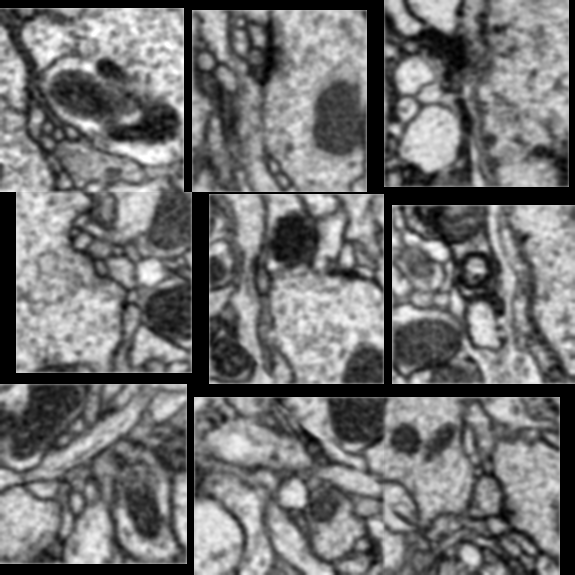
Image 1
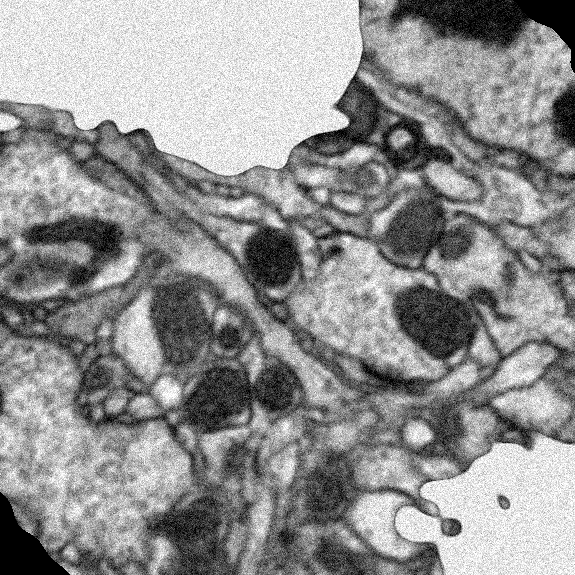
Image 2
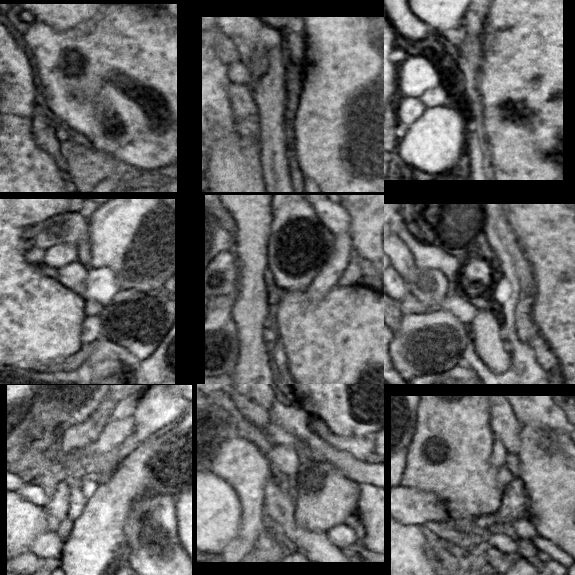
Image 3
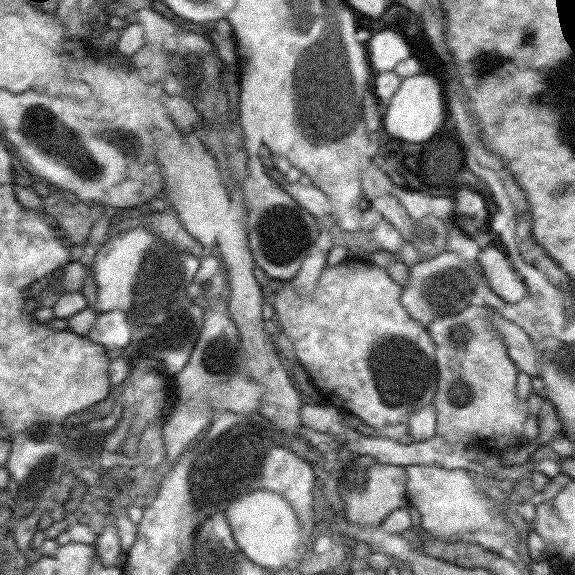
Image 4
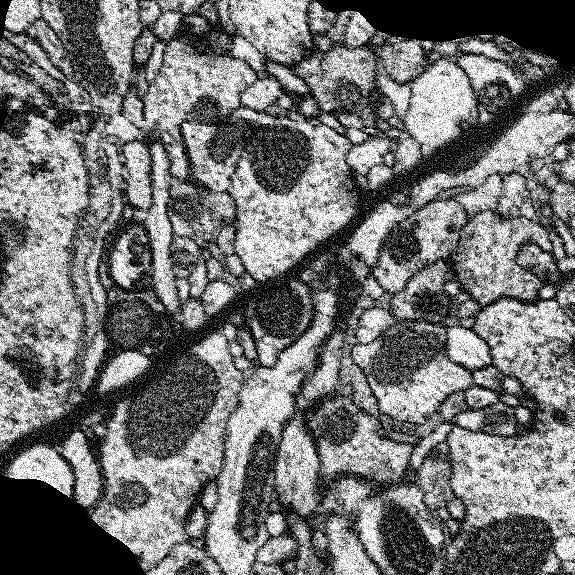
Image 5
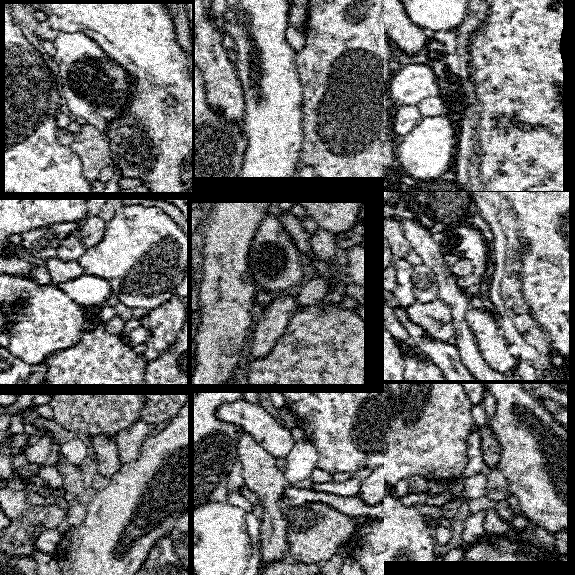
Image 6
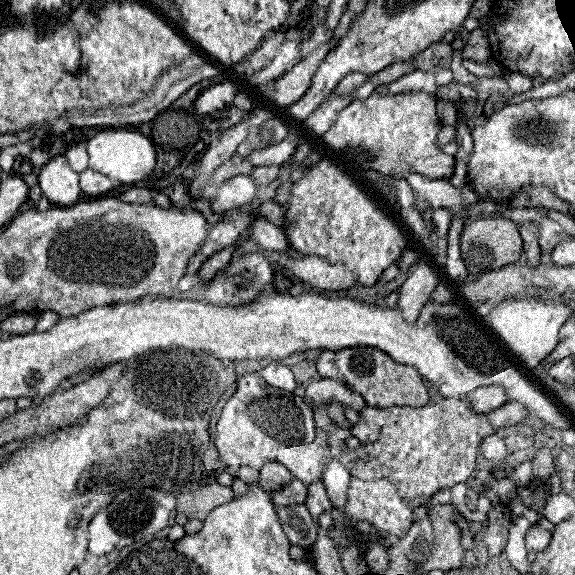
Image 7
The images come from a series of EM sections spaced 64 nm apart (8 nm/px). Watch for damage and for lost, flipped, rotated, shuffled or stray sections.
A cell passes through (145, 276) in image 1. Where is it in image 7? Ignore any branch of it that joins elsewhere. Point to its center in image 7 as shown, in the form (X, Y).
(337, 479)

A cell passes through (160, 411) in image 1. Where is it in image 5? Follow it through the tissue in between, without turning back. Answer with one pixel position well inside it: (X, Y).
(485, 196)

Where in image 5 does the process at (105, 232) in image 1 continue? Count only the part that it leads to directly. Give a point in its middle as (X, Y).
(500, 419)

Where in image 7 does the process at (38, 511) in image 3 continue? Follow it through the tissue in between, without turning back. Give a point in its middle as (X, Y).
(560, 561)

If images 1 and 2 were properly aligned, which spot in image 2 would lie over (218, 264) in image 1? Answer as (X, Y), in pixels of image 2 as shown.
(231, 327)

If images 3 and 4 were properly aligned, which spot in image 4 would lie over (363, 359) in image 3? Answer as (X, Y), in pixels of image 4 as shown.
(368, 330)

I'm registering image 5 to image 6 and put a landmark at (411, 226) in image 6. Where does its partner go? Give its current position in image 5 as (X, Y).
(175, 314)

